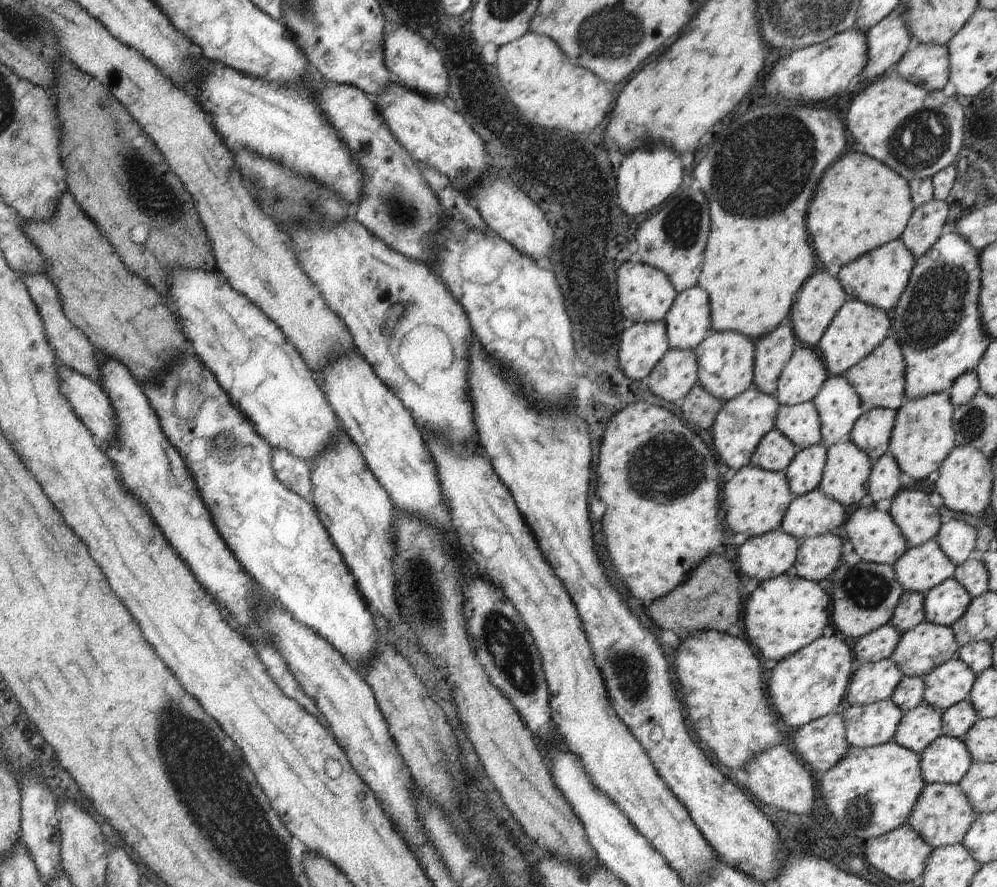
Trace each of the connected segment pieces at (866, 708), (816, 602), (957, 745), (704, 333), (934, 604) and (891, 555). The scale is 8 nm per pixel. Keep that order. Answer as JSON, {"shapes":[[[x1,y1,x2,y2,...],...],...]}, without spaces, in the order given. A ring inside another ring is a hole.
{"shapes":[[[890,699,871,705,851,705,841,712,848,744,870,748,891,742,903,714]],[[784,573,776,578,762,581,750,595,745,597,741,630,747,631,748,640,754,643,764,658,778,662,822,637,824,628,829,623,830,612,831,599,816,581]],[[941,735,919,754,922,780,958,785,973,763,966,745,956,737]],[[698,285,677,293,664,321,670,349,694,350,712,332,709,296]],[[949,578,925,593,925,620,951,627,966,611,973,598,954,578]],[[875,504,867,508,859,507,846,518,844,526,846,540,852,542,854,551,862,561,893,565,910,547,889,511,882,512]]]}

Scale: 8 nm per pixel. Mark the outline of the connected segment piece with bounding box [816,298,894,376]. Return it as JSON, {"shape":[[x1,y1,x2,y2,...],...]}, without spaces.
{"shape":[[850,299,842,305,823,337,816,346,816,351,824,362,830,375,844,374,849,368,868,356,891,333,894,324,887,313,864,301]]}

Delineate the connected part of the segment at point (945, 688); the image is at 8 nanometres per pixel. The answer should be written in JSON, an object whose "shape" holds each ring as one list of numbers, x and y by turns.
{"shape":[[950,659,922,677,925,688,923,701,932,708,945,711,960,701,968,700,976,677,962,659]]}

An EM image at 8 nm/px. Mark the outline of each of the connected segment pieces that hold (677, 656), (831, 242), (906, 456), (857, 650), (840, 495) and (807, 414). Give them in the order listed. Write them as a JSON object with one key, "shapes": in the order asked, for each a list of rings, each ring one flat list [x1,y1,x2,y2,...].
{"shapes":[[[720,631,688,632,680,640,678,648,670,655,678,676,675,686,679,700,688,712,686,720,692,723,700,742,704,742,722,764,733,770,742,769,756,753,782,744,785,736,778,730,779,716,770,710,770,700,767,694,763,694,767,690,764,686,766,673,762,672,758,658,746,641]],[[854,148,837,158,834,164,824,172,816,192,807,208,806,228,818,260,833,271,837,268,868,254,872,249,884,246,898,239,904,232,915,206,912,204,909,181,896,174,885,164]],[[947,392,907,400,898,410,889,442,889,453,896,459,905,481,934,478,940,465,957,446,953,429,954,405]],[[884,625,859,638,854,646,854,658,864,663,890,659,902,633,892,625]],[[852,441,836,443,826,449,826,464,818,486,819,489,841,505,852,506,852,504,858,504,868,494,868,479,873,465,872,459]],[[812,401,797,405,780,405,775,429,801,449,821,444,821,422]]]}

